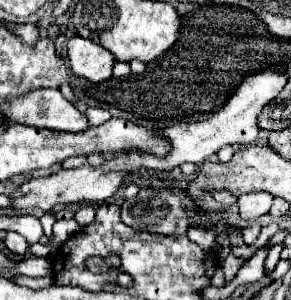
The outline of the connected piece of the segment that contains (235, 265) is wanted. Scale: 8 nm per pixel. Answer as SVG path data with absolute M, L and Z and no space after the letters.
M229 255L226 257L222 263L221 268L223 270L225 279L227 283L231 283L233 279L235 279L235 275L237 275L237 271L241 268L241 261L237 259L237 257L233 257L233 255Z

